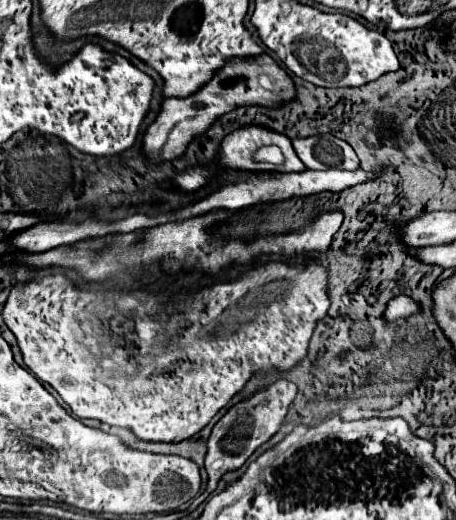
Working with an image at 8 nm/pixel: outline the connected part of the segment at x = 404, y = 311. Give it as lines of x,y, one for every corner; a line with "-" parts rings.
397,296
389,302
387,310
385,310
385,322
395,322
399,318
407,318
411,314
417,314
419,306
409,298
409,296

